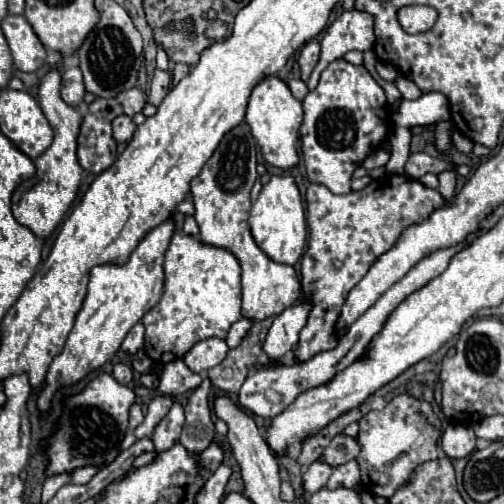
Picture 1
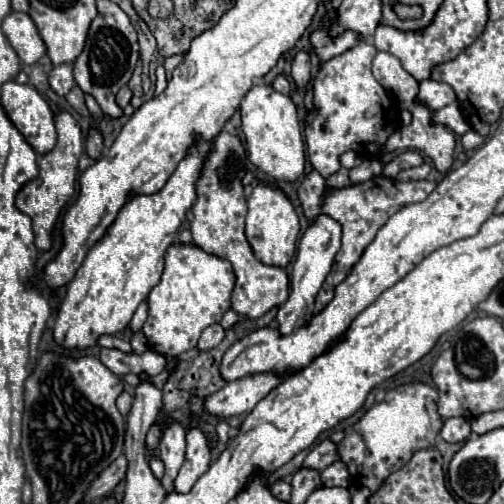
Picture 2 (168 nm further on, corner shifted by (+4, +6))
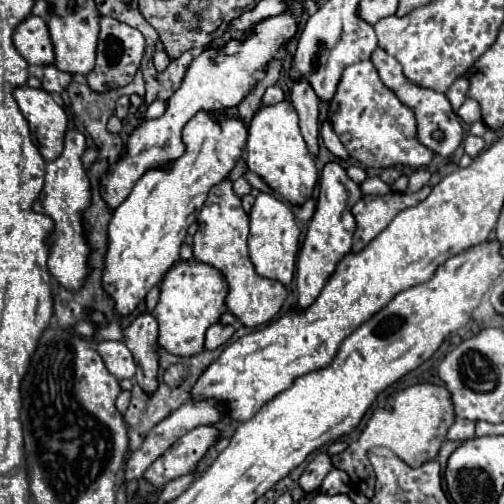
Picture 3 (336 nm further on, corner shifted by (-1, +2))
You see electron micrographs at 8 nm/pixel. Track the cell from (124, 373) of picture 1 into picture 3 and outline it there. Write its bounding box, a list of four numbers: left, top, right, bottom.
[97,342,135,380]

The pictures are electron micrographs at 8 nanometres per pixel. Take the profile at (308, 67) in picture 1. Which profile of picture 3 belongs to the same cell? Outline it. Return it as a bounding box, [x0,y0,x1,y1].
[291,76,319,154]

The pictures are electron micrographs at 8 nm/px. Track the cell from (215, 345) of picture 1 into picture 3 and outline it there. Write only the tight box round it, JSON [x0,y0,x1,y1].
[205,324,235,350]

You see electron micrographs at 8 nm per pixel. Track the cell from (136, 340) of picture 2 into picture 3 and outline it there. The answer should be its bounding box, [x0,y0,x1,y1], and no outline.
[125,314,159,396]

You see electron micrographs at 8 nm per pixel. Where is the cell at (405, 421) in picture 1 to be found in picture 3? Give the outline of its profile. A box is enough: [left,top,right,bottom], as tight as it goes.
[331,384,455,498]

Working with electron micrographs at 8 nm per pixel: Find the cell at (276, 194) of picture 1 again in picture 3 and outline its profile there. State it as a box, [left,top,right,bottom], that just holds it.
[249,192,301,286]

